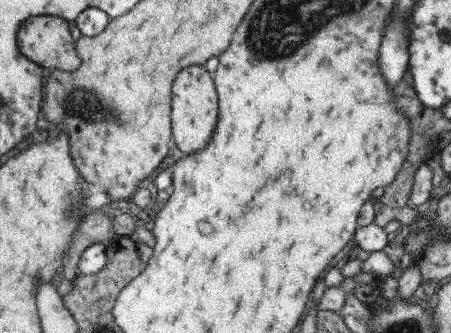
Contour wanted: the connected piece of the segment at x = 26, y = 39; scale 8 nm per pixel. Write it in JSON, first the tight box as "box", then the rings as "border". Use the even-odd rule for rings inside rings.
{"box":[17,16,79,72],"border":[[[53,16],[29,18],[17,34],[17,46],[23,56],[45,68],[59,68],[73,72],[79,66],[77,48],[73,48],[73,38],[69,23]]]}

